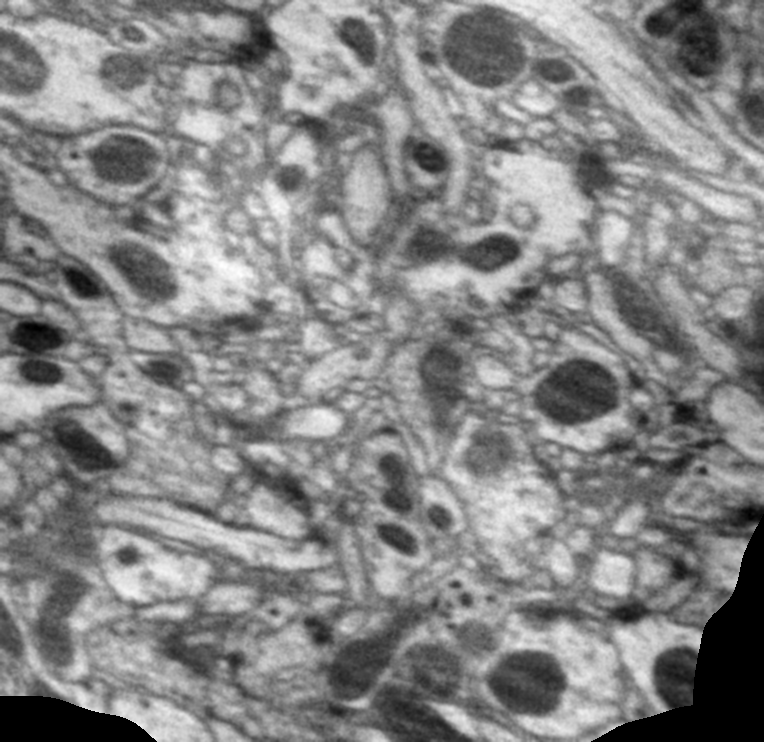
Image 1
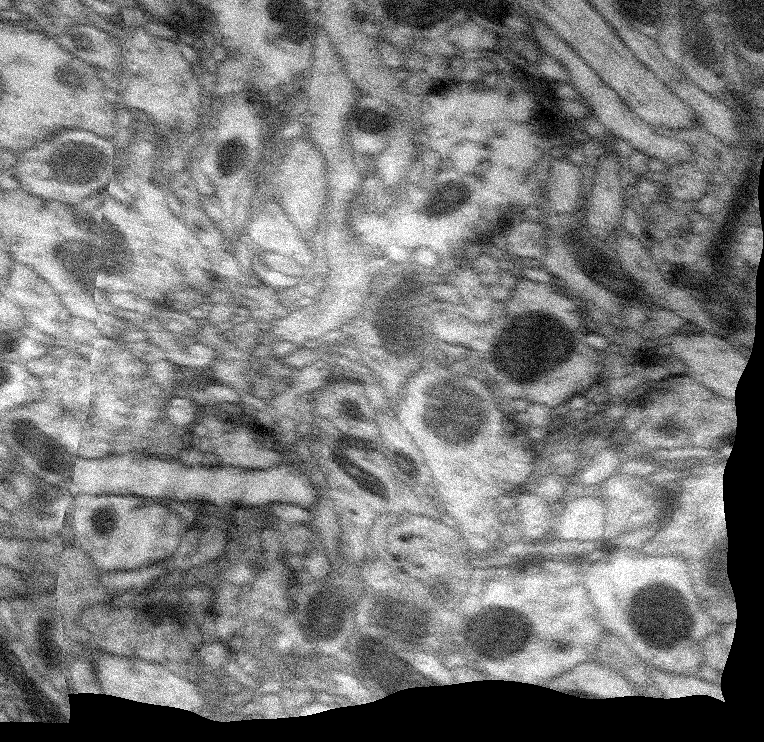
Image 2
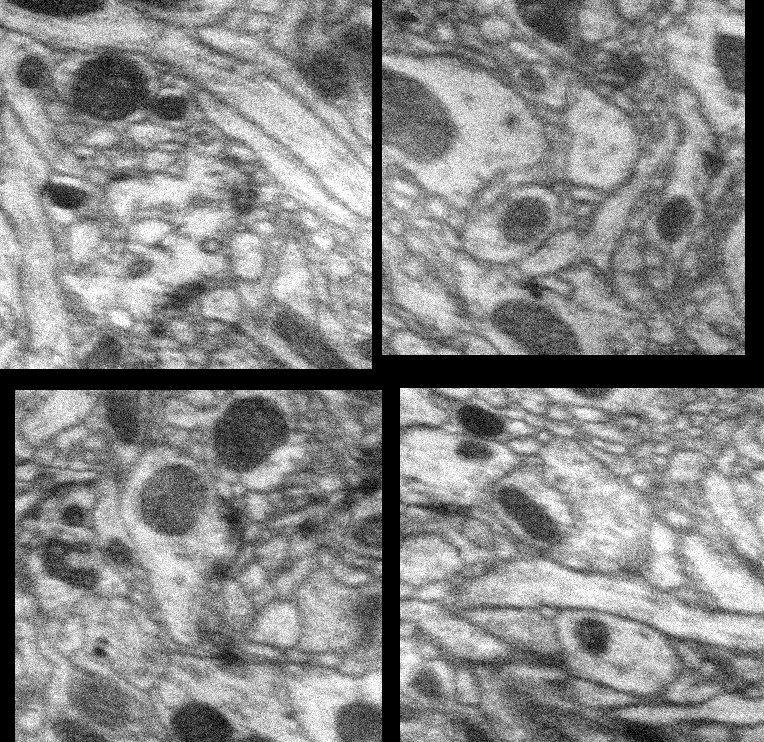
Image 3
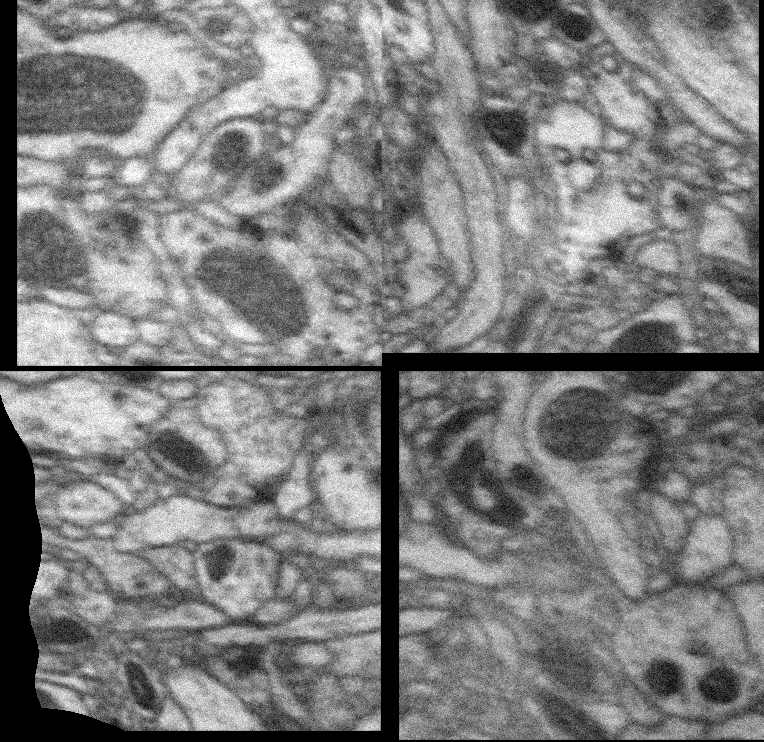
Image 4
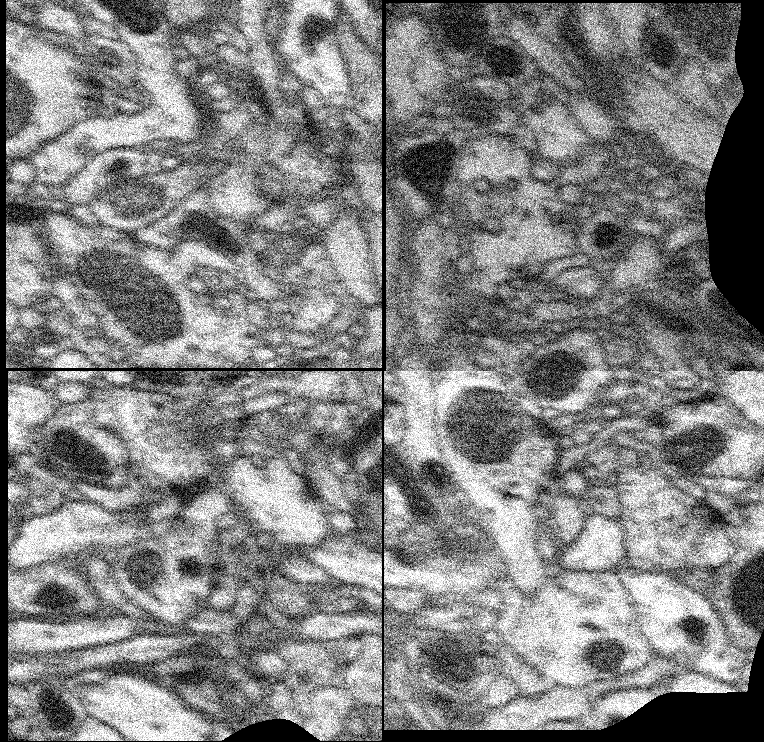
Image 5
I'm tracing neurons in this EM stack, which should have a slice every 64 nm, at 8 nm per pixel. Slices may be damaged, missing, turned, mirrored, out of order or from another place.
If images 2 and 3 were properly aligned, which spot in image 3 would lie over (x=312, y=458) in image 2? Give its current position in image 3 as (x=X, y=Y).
(x=23, y=570)

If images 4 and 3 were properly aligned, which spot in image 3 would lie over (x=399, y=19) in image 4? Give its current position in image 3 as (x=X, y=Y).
(x=730, y=94)

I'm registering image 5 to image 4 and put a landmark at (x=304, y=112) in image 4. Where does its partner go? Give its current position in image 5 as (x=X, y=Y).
(x=191, y=148)

